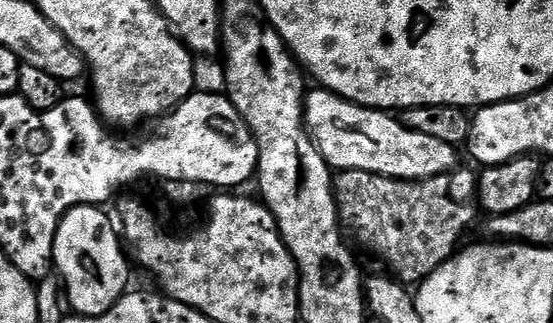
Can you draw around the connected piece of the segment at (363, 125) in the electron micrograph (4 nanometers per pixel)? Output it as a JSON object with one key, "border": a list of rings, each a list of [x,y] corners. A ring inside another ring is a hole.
{"border":[[[314,87],[307,92],[304,116],[306,129],[314,140],[314,146],[334,171],[351,169],[378,173],[381,177],[394,177],[398,181],[423,181],[441,173],[452,173],[459,164],[459,150],[455,146],[440,143],[440,139],[432,139],[429,135],[420,135],[420,131],[404,127],[397,116],[380,109],[366,109],[362,105],[338,97],[328,89]]]}

